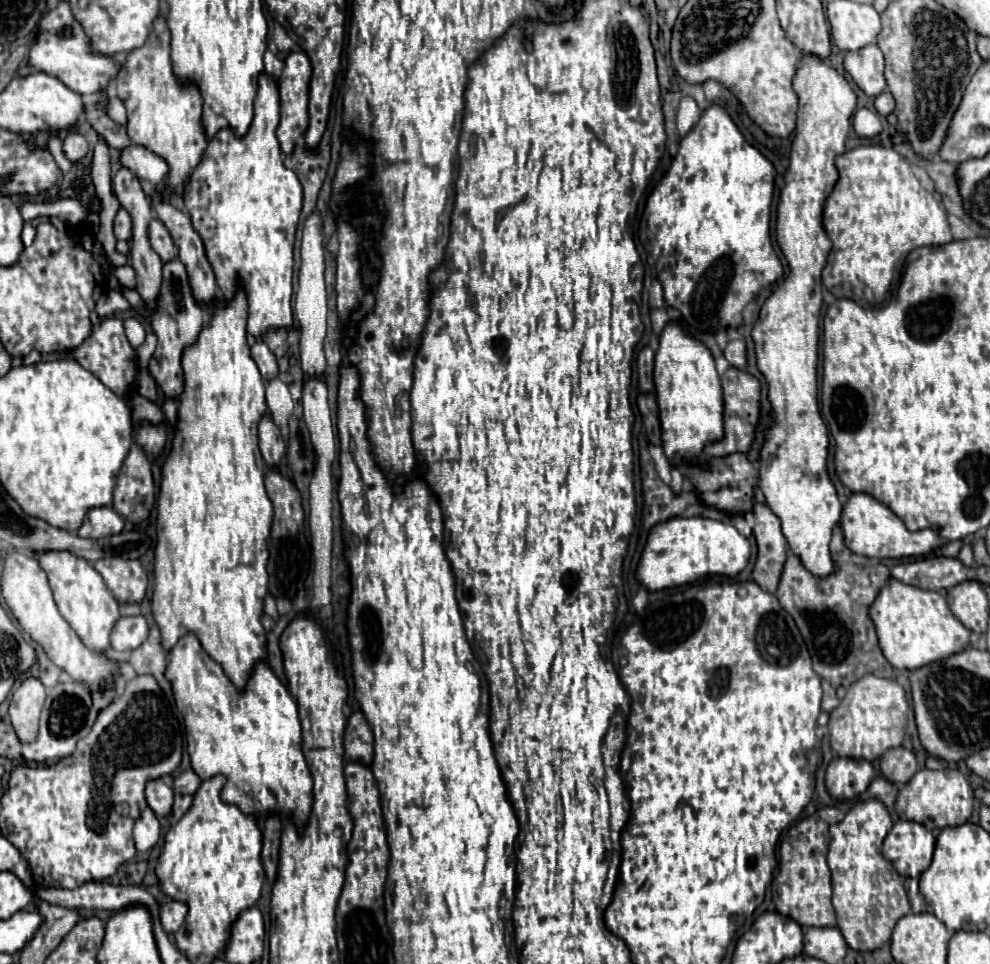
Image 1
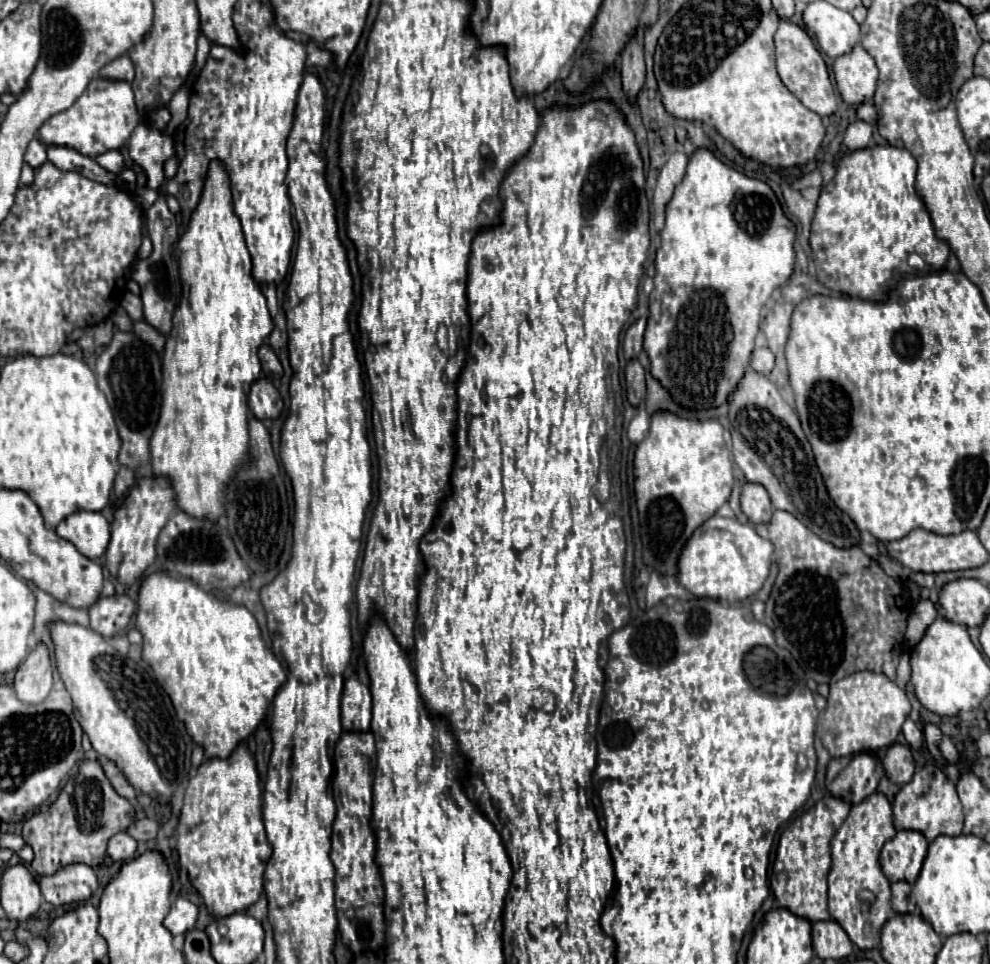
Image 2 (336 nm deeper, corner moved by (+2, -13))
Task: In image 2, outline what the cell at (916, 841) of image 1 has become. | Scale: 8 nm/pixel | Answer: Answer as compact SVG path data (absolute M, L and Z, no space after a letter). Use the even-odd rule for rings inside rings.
M898 831L880 853L880 867L891 883L914 883L928 851L928 841L918 831Z

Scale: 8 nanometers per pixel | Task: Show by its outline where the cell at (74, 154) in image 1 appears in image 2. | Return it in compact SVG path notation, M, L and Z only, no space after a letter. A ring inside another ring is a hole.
M106 151L96 157L96 163L100 163L106 171L110 171L114 175L120 175L126 169L126 161L120 151Z

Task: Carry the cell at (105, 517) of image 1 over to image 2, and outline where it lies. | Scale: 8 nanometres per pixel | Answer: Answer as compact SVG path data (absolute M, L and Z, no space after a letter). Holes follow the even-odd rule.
M76 511L68 515L56 527L56 533L88 559L102 557L110 543L110 525L102 513L94 511Z

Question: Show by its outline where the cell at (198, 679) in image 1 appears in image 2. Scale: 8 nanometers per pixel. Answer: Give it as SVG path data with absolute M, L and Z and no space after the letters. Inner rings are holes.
M166 571L150 573L150 575L140 583L140 591L138 591L138 601L136 601L136 605L138 605L138 609L136 609L136 629L142 633L142 659L152 667L156 681L158 681L160 687L164 687L164 691L170 695L178 719L184 721L184 725L186 725L188 733L192 735L192 739L204 747L206 757L220 757L220 759L226 759L226 757L234 751L234 747L236 747L238 743L246 741L248 735L256 731L256 727L260 725L260 721L268 715L268 707L270 707L270 703L272 703L272 699L274 699L274 695L276 695L276 691L278 691L278 687L286 683L286 673L284 673L280 661L274 657L274 653L272 653L270 649L266 649L254 615L252 615L244 605L236 605L236 603L230 603L230 601L220 601L220 599L216 599L212 593L208 593L208 591L200 589L198 585L194 585L192 581L184 581L184 579L172 577L172 575L168 575Z

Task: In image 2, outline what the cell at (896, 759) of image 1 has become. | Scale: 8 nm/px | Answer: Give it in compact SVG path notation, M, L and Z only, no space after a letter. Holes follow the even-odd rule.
M894 743L886 751L882 765L884 765L884 771L886 771L890 781L894 781L896 785L904 785L914 775L914 753L908 745Z

